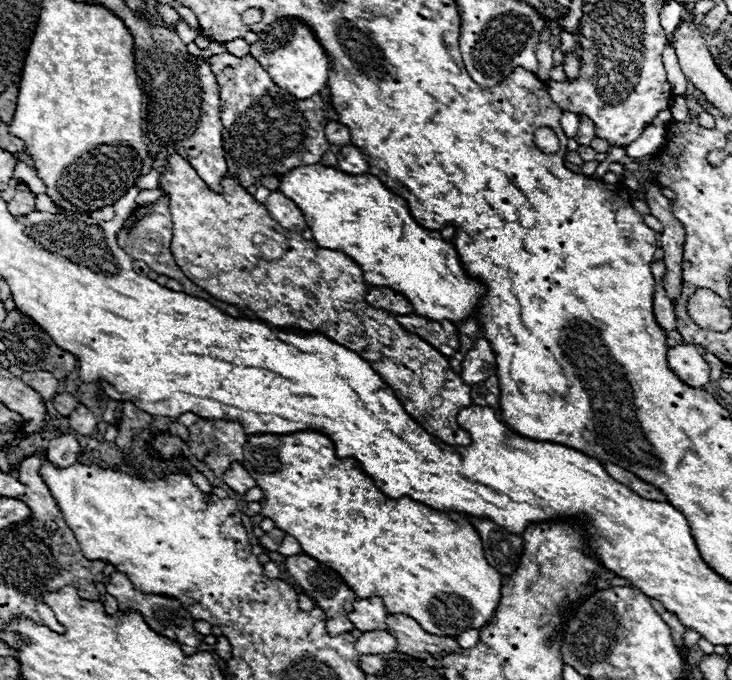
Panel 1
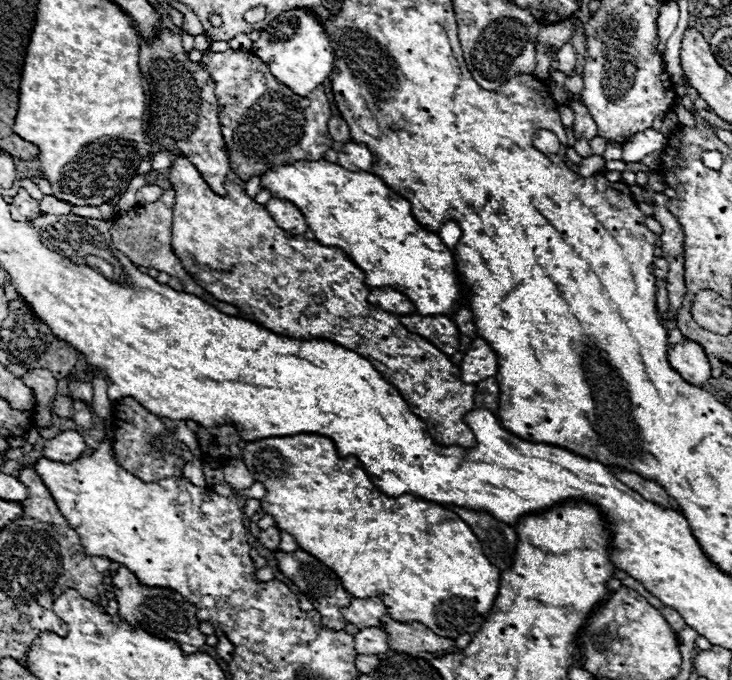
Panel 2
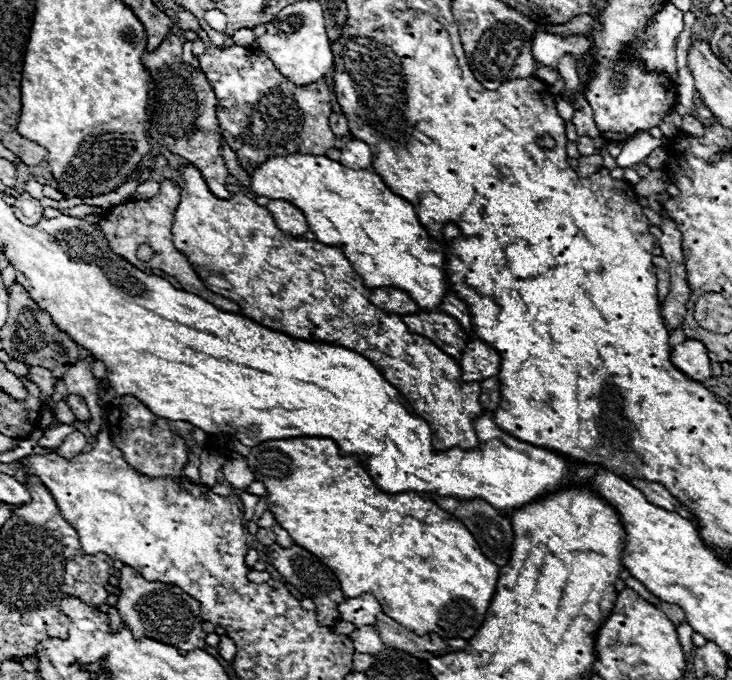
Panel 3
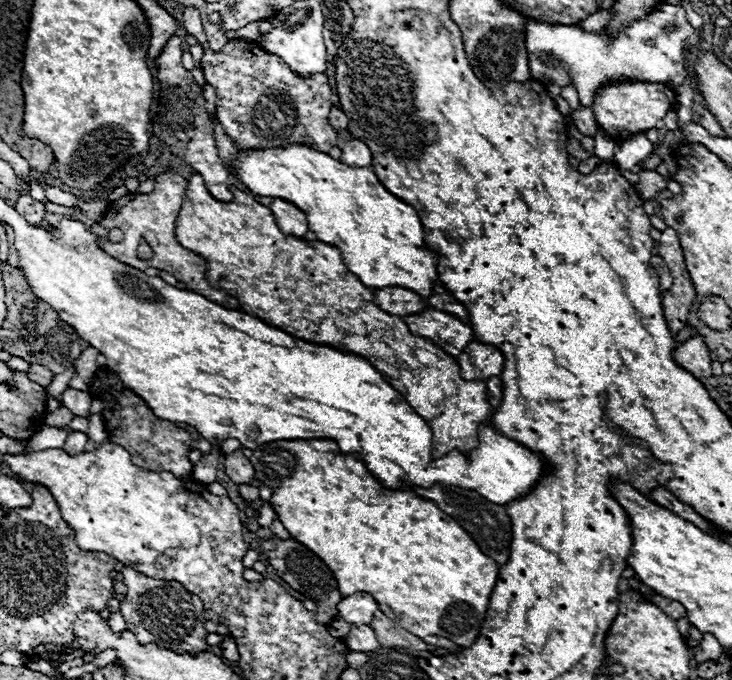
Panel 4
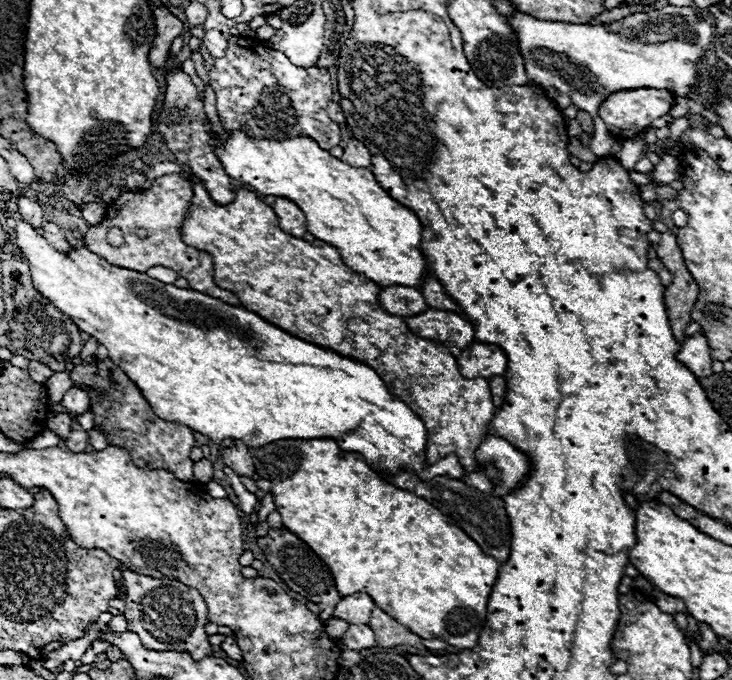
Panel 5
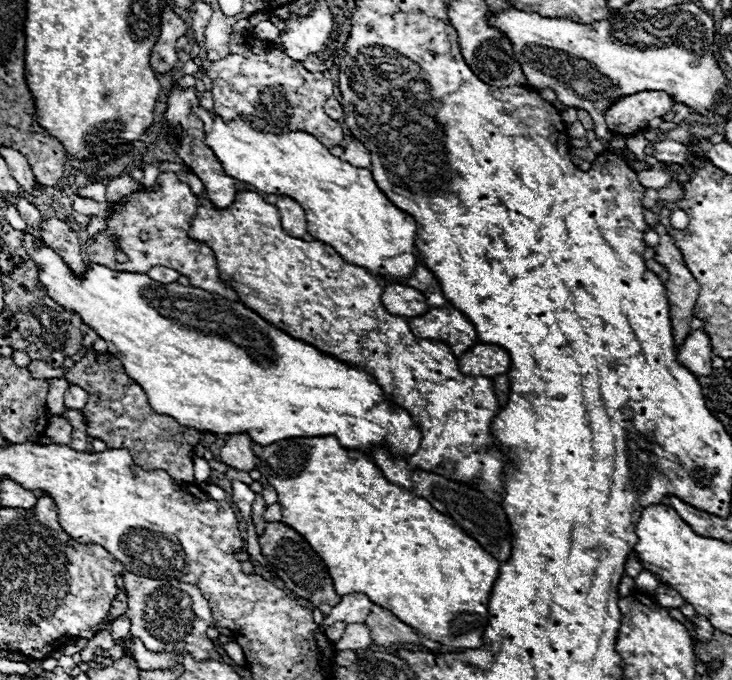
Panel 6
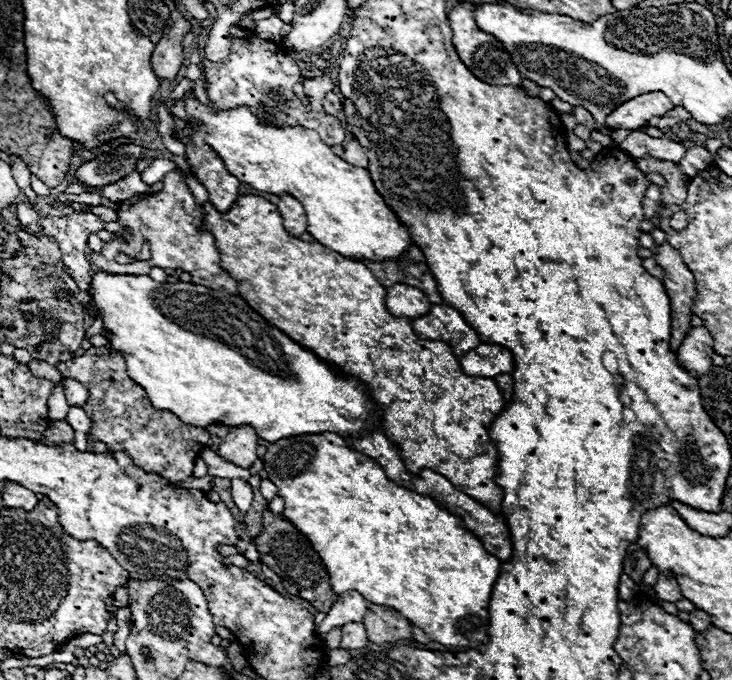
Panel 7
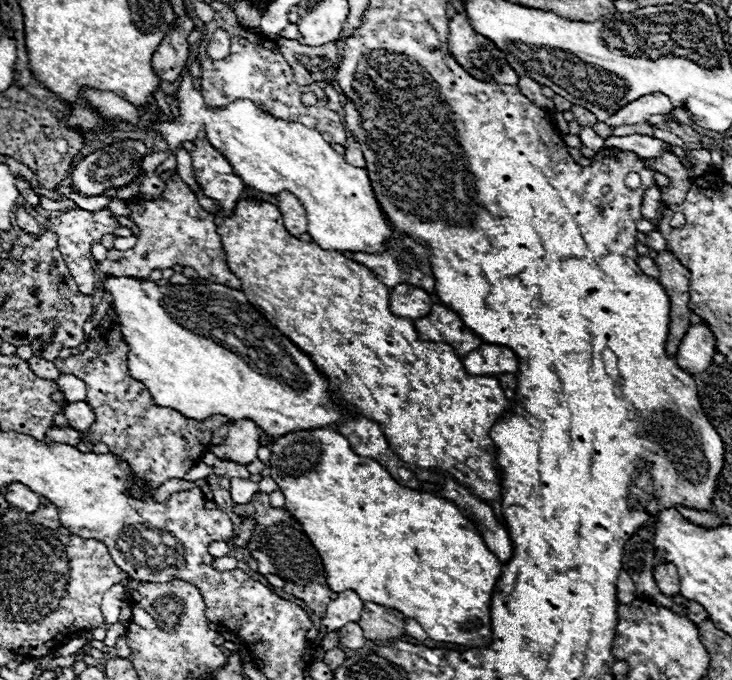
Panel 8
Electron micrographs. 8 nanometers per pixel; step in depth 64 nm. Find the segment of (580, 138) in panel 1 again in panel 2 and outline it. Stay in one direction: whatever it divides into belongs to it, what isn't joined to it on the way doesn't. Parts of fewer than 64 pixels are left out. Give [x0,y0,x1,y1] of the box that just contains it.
[570,100,598,140]

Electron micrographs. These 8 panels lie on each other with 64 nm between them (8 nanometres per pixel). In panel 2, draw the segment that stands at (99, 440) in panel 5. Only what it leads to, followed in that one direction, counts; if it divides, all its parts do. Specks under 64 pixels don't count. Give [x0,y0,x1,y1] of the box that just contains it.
[68,378,92,402]

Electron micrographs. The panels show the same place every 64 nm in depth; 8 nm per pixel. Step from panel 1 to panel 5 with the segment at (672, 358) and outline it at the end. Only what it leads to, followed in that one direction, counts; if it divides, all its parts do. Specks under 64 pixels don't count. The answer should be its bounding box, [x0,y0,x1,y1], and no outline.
[676,334,712,376]

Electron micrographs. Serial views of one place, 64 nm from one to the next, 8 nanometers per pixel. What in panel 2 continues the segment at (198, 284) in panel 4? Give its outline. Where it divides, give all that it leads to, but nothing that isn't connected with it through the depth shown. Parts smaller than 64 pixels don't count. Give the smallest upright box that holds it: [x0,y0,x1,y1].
[112,188,238,316]

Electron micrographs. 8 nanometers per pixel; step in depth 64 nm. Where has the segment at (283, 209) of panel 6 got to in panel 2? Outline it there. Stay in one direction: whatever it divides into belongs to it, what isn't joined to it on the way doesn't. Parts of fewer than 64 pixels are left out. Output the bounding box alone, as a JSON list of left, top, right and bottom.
[264,196,308,234]

